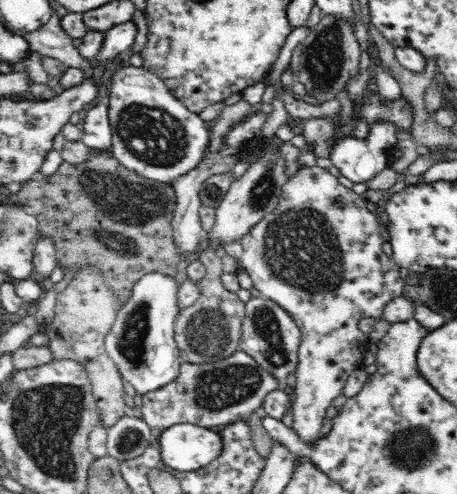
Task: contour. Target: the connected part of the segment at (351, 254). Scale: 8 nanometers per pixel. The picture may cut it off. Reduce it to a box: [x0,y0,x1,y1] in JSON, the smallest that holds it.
[223,167,405,441]

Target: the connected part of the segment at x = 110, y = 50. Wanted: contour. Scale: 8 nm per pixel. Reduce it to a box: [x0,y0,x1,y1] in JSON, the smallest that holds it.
[95,20,136,62]

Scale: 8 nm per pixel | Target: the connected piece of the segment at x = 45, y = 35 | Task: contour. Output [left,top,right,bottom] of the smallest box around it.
[16,15,94,81]

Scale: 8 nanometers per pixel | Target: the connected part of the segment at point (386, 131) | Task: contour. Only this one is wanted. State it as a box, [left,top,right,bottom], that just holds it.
[329,120,397,184]

